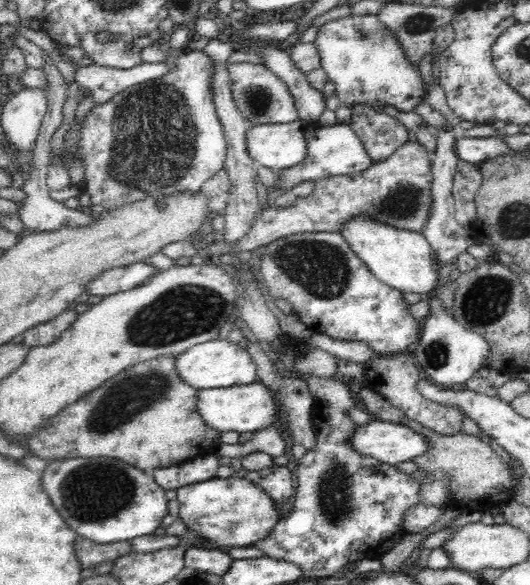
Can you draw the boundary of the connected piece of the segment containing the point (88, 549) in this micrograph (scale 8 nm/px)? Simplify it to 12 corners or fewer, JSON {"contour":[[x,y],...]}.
{"contour":[[77,535],[83,569],[131,553],[131,541],[99,544]]}

